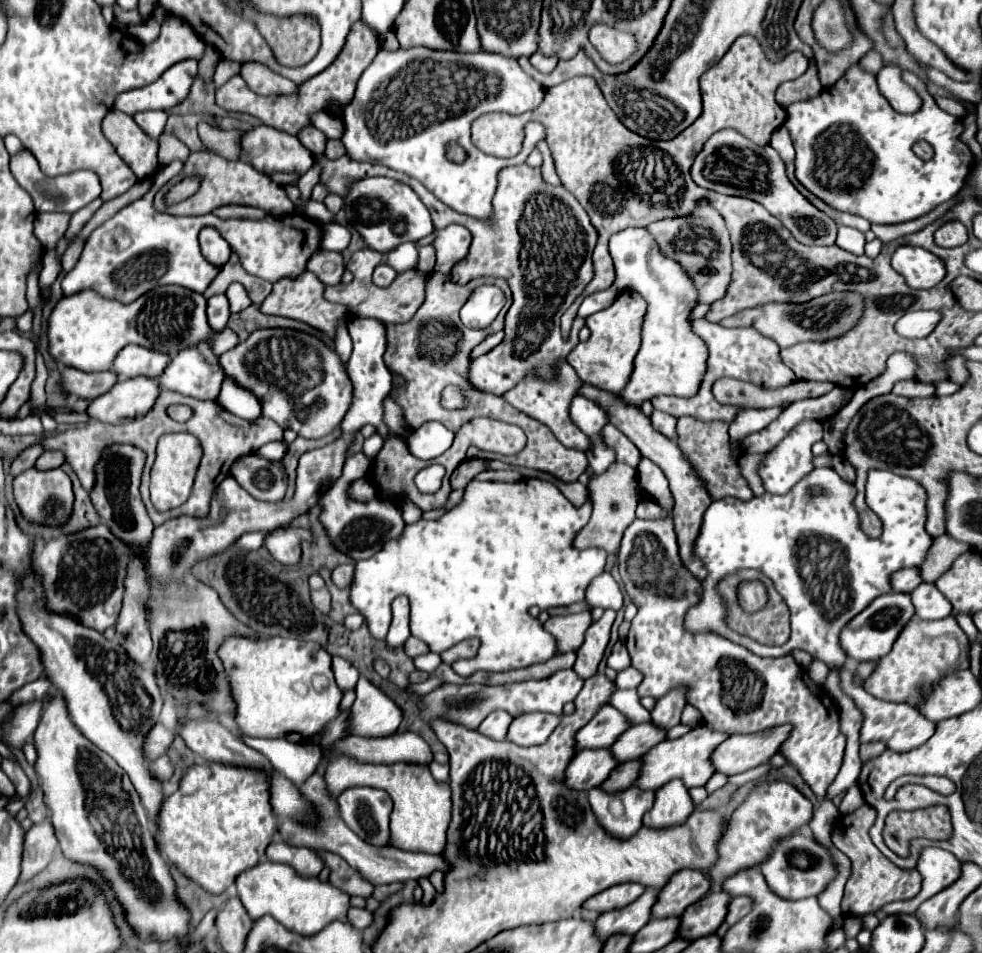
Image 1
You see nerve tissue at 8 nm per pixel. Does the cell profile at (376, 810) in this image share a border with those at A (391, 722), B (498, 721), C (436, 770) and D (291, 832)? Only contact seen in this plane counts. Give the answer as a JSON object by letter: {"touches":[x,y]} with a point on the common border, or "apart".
{"A":"apart","B":"apart","C":"apart","D":{"touches":[356,832]}}

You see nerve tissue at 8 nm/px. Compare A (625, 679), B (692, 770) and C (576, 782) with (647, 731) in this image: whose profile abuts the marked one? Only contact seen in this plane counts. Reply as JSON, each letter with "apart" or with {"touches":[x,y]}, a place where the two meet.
{"A":"apart","B":{"touches":[650,748]},"C":{"touches":[613,755]}}

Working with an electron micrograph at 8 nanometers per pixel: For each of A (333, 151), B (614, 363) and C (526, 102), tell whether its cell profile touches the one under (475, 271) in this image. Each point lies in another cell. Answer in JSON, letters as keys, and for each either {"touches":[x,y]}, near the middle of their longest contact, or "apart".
{"A":{"touches":[332,158]},"B":{"touches":[572,350]},"C":{"touches":[419,182]}}

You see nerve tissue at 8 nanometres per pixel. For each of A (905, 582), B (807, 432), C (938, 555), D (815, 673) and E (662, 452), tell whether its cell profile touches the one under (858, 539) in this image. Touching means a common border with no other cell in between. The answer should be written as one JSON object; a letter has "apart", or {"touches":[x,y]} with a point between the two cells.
{"A":{"touches":[895,571]},"B":{"touches":[790,488]},"C":{"touches":[926,552]},"D":{"touches":[822,661]},"E":{"touches":[694,540]}}

